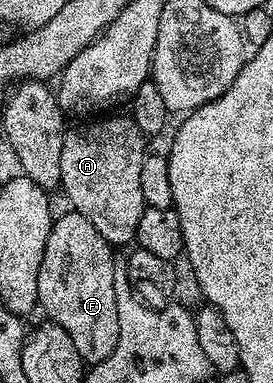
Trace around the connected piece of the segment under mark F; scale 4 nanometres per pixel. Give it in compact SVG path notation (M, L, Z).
M76 212L54 219L48 243L44 247L44 259L40 263L38 276L38 304L49 320L68 331L72 344L86 363L108 359L120 335L114 253L104 235L100 235L100 231L96 231L96 227L92 227L84 215Z

